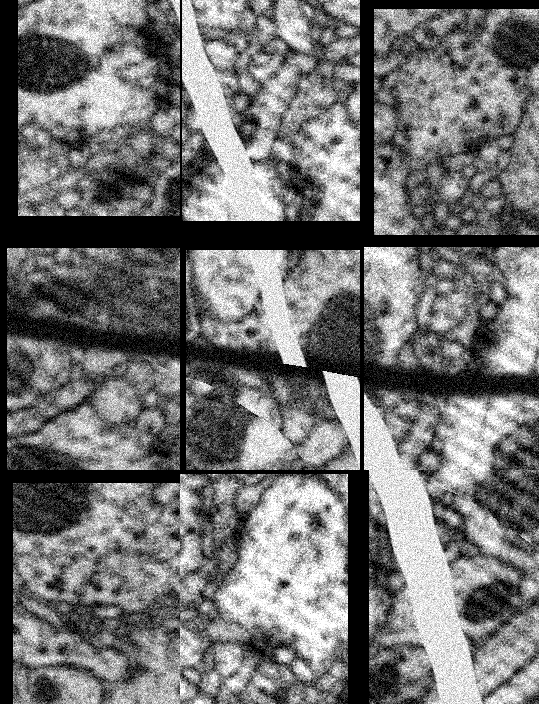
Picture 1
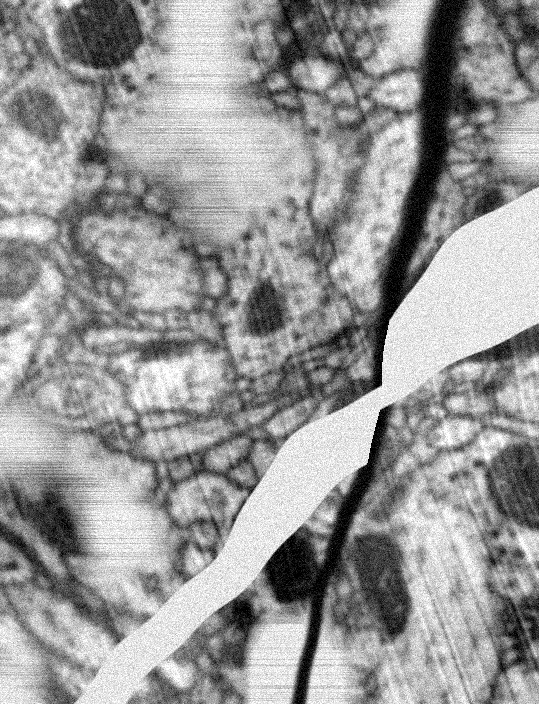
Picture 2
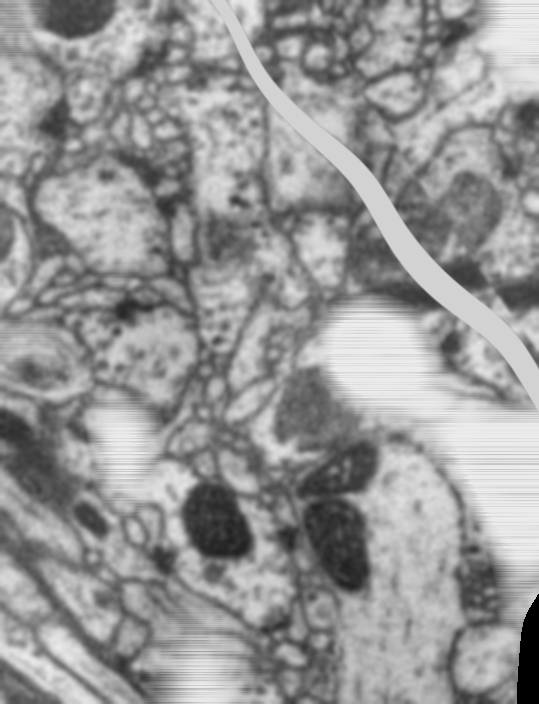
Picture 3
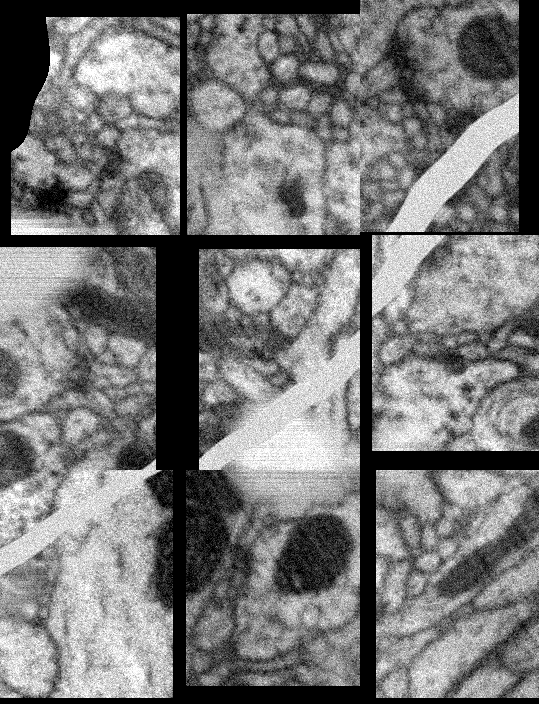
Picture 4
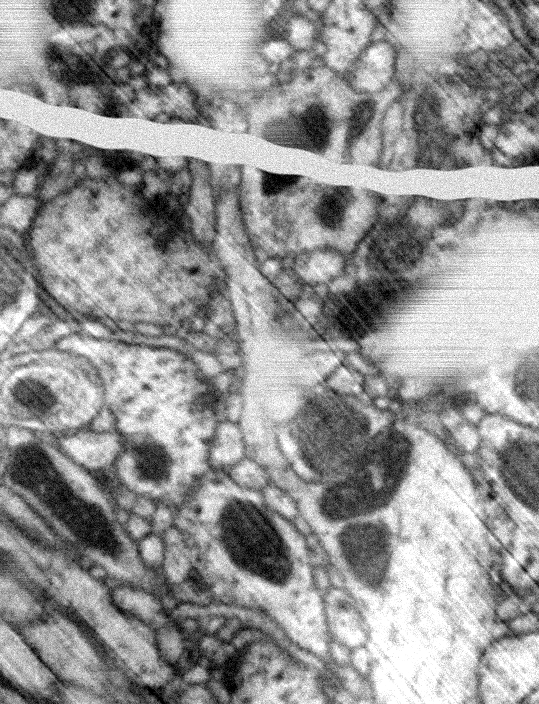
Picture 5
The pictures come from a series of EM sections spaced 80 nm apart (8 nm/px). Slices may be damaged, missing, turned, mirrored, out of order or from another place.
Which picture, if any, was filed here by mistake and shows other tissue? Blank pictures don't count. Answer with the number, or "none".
none

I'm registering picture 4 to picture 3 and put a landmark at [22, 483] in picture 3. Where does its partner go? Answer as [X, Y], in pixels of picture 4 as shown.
[531, 557]

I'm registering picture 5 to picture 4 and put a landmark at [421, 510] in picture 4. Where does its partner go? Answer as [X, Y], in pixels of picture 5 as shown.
[154, 470]

